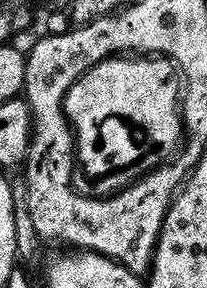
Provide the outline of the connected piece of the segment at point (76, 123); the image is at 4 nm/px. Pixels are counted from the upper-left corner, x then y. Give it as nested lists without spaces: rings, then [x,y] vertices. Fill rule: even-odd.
[[[114,56],[103,59],[99,64],[92,66],[83,77],[75,80],[65,97],[65,116],[69,119],[69,124],[73,128],[73,141],[75,143],[75,162],[89,178],[109,178],[112,174],[117,174],[120,170],[125,170],[128,166],[134,166],[137,172],[148,172],[154,166],[168,162],[177,153],[183,142],[183,119],[181,108],[183,102],[183,86],[179,81],[179,71],[169,59],[160,56]]]

